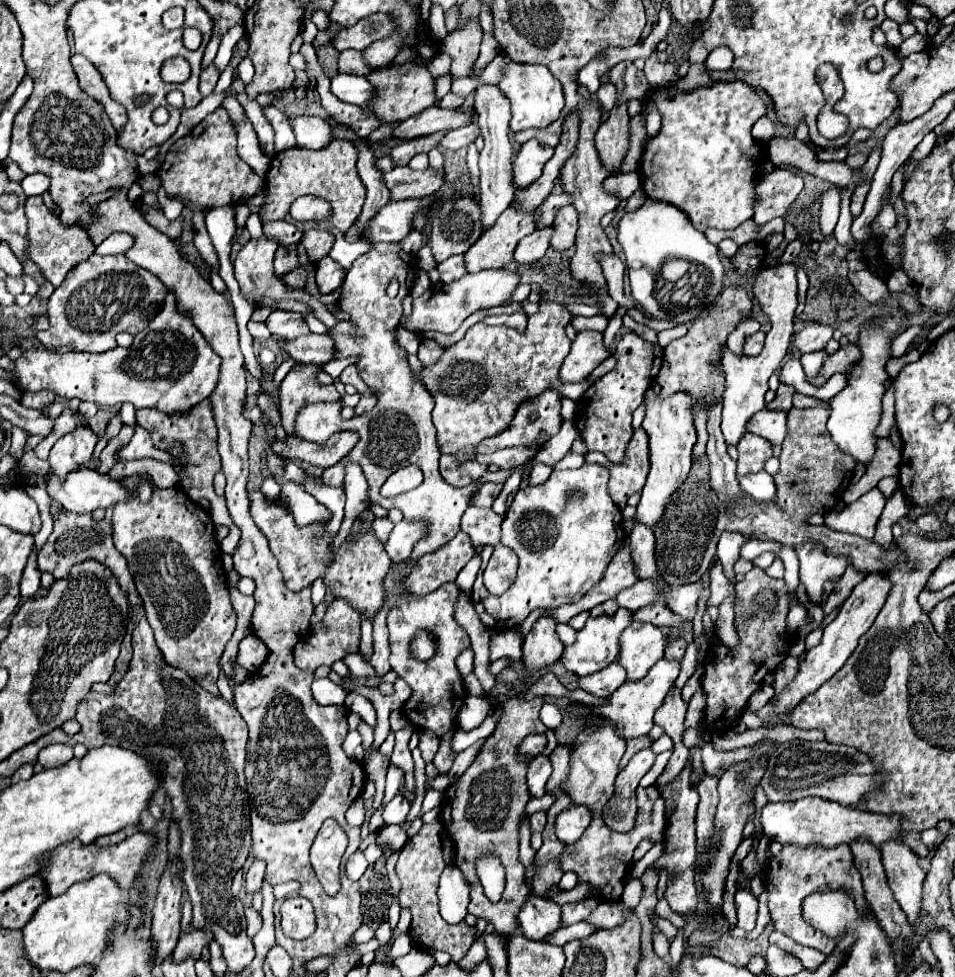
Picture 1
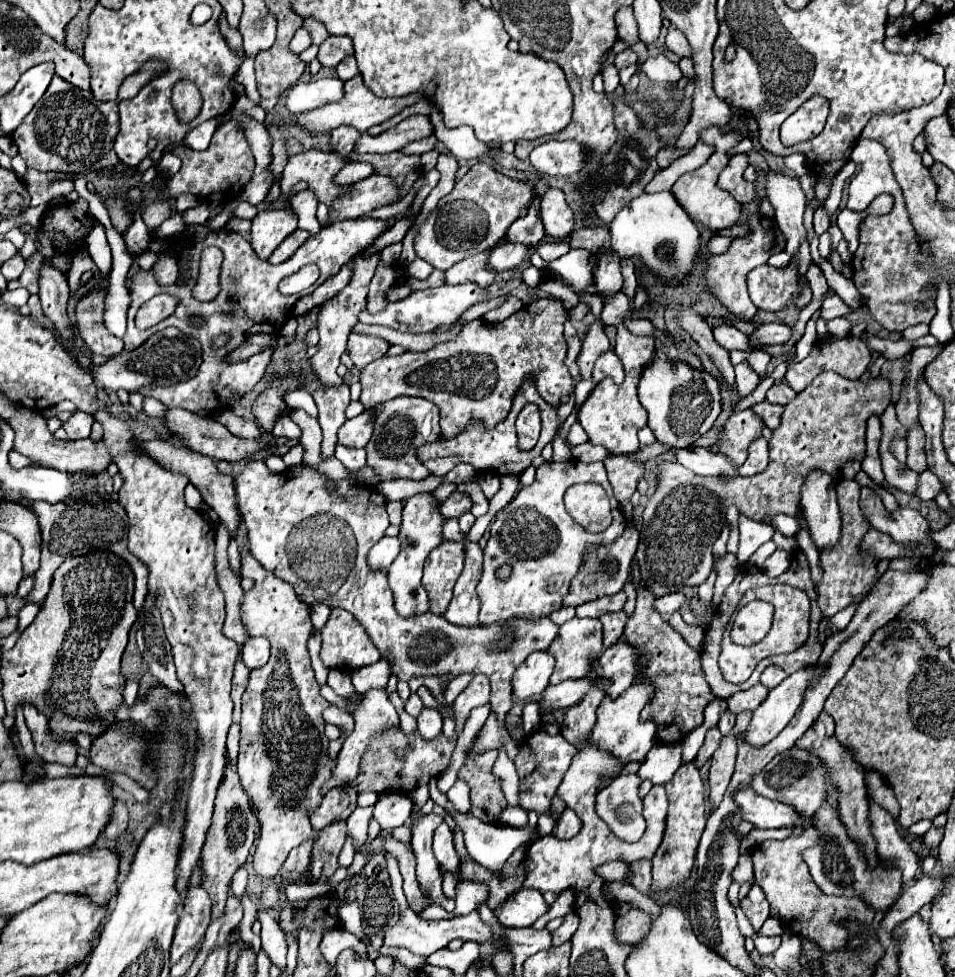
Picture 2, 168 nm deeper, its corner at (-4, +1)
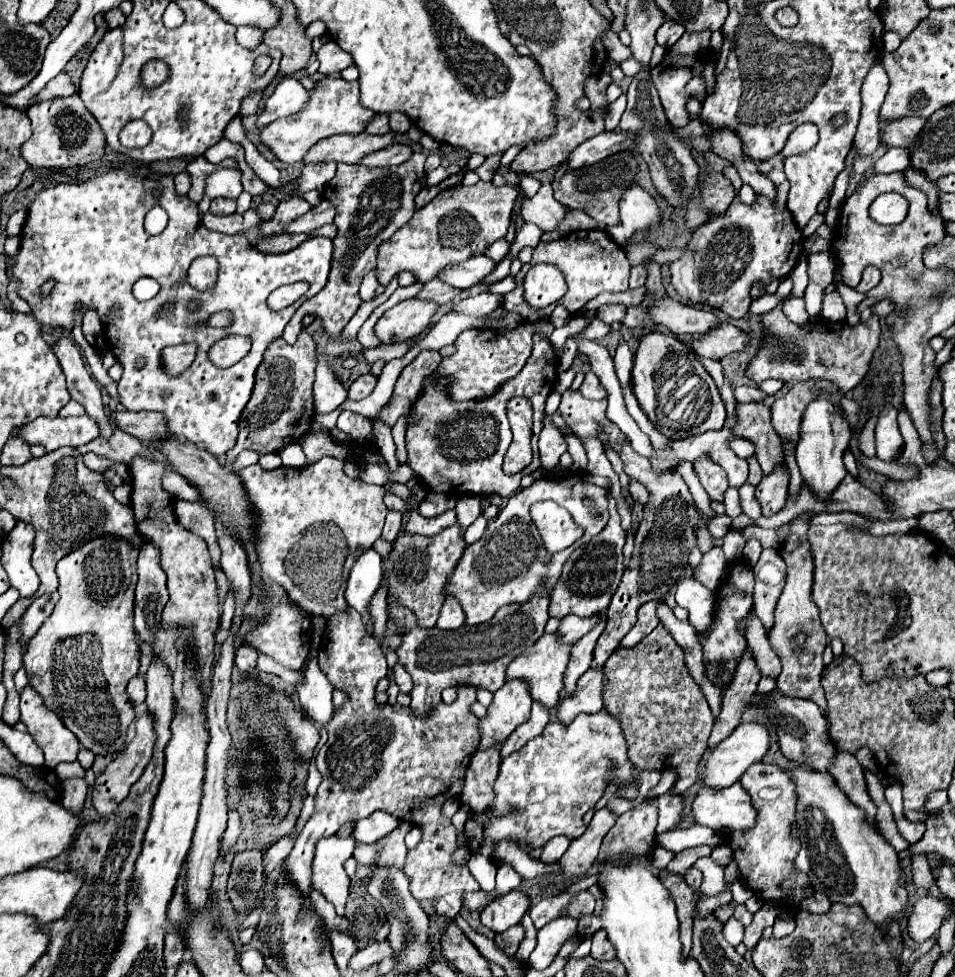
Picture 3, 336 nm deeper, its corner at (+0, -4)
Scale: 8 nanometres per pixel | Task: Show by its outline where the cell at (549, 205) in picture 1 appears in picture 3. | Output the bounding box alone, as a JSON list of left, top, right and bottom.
[486,237,510,263]

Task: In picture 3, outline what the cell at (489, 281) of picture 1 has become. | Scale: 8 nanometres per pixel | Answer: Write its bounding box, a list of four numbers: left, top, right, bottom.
[376,299,440,343]

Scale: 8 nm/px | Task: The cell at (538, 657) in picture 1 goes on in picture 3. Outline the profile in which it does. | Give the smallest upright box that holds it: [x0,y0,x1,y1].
[480,681,532,749]

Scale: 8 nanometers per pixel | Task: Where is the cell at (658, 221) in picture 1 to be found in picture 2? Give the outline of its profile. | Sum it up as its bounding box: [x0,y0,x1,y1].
[610,192,700,284]

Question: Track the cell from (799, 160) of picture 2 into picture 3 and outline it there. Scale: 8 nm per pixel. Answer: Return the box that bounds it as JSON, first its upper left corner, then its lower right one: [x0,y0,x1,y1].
[670,125,818,319]

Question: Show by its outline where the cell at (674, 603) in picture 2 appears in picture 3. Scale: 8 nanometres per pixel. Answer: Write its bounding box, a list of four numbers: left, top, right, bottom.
[620,601,660,647]

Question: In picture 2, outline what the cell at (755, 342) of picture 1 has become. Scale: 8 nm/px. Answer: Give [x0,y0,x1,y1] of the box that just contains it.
[712,324,748,350]

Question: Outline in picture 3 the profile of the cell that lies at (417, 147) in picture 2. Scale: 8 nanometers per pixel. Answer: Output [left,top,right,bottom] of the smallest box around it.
[362,143,414,167]

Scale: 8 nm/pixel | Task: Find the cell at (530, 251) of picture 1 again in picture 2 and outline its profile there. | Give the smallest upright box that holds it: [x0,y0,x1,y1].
[486,244,528,272]

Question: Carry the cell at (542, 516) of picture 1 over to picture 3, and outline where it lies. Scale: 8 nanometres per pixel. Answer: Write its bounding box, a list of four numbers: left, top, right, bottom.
[446,471,608,625]

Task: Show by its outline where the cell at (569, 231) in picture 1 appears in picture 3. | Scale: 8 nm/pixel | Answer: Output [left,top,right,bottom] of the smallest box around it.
[520,185,566,231]

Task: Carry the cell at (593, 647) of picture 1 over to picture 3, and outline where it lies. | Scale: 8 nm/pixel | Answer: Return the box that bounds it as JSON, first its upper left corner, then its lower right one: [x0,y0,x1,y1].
[508,633,572,707]

